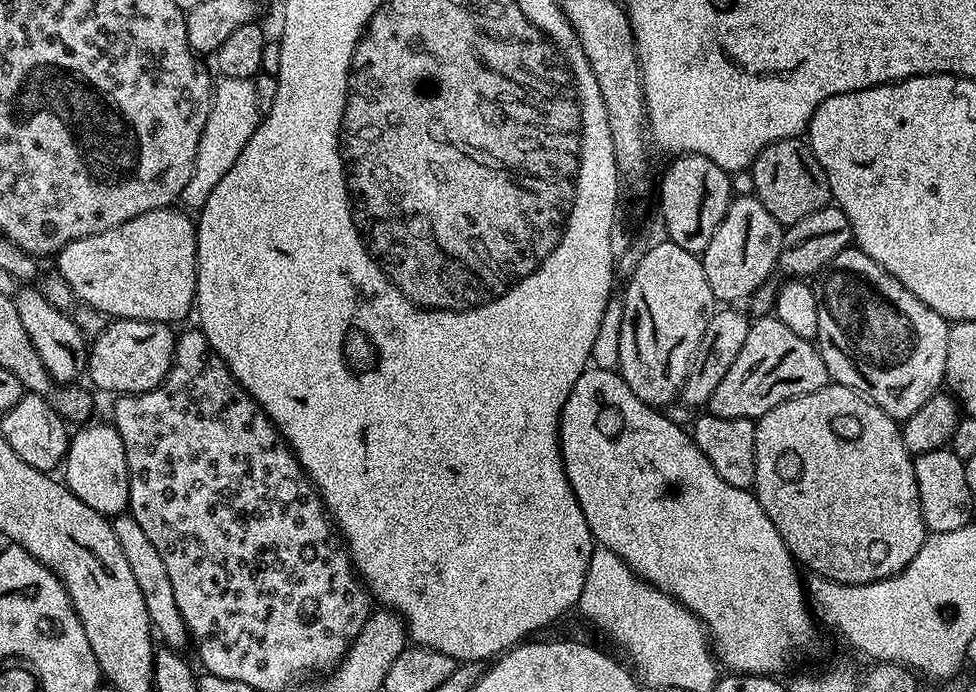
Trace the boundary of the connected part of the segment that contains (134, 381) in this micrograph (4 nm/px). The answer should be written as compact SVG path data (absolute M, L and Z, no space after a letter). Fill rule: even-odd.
M113 319L112 324L96 341L91 341L86 352L86 376L89 376L104 392L111 394L135 394L149 392L157 388L164 380L172 357L176 351L177 333L167 324L156 324L152 320L118 320Z

